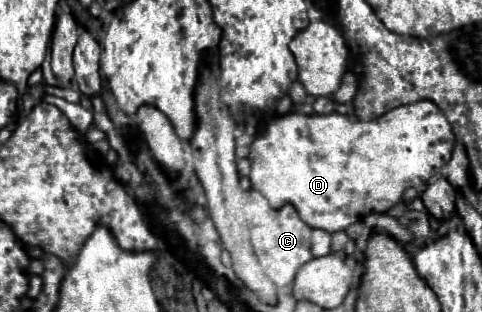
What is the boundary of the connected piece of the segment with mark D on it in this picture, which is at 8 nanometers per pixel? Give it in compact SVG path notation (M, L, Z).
M418 100L418 102L412 102L412 104L404 104L404 106L398 106L382 116L378 116L376 120L370 120L370 122L352 122L348 116L340 114L340 112L332 112L332 114L310 114L310 116L304 116L304 114L298 114L298 112L288 112L284 116L272 116L272 120L268 124L258 124L254 122L254 118L250 118L250 124L248 124L248 134L254 136L254 142L250 146L250 182L252 182L252 188L258 190L272 208L280 208L284 204L292 204L300 218L312 226L312 228L320 228L320 230L326 230L330 234L336 234L338 230L346 230L350 224L362 220L364 216L372 214L372 212L388 212L390 208L394 208L402 194L416 186L416 188L422 188L426 186L430 180L434 180L436 176L440 176L440 170L444 168L444 164L450 160L452 156L452 150L454 150L454 144L452 144L452 126L448 122L448 118L444 116L444 112L432 104L430 100Z

